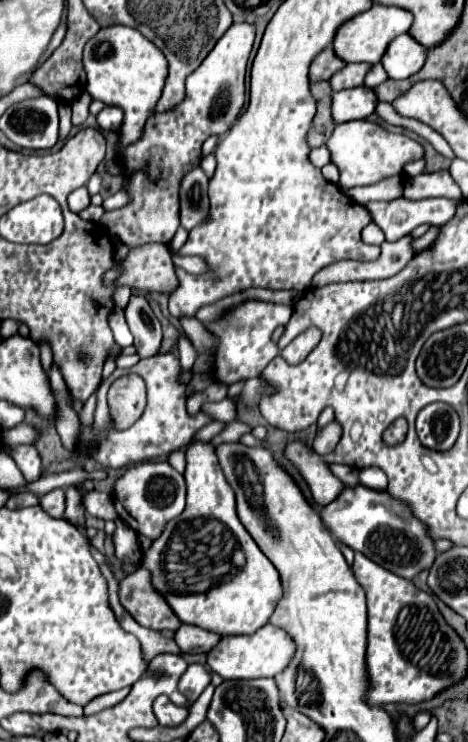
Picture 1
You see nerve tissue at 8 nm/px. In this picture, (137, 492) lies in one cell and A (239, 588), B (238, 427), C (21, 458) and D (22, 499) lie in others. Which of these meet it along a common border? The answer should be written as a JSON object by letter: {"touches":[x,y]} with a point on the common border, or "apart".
{"A":{"touches":[181,511]},"B":"apart","C":"apart","D":"apart"}

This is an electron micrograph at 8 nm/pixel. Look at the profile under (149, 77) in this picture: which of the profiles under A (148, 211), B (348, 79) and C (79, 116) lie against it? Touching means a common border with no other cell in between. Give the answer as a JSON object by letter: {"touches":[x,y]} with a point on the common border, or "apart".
{"A":{"touches":[140,132]},"B":"apart","C":{"touches":[89,94]}}

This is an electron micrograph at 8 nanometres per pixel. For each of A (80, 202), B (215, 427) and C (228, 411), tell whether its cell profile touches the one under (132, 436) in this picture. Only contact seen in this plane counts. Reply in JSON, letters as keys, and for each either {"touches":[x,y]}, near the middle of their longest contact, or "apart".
{"A":"apart","B":{"touches":[202,428]},"C":{"touches":[208,414]}}

